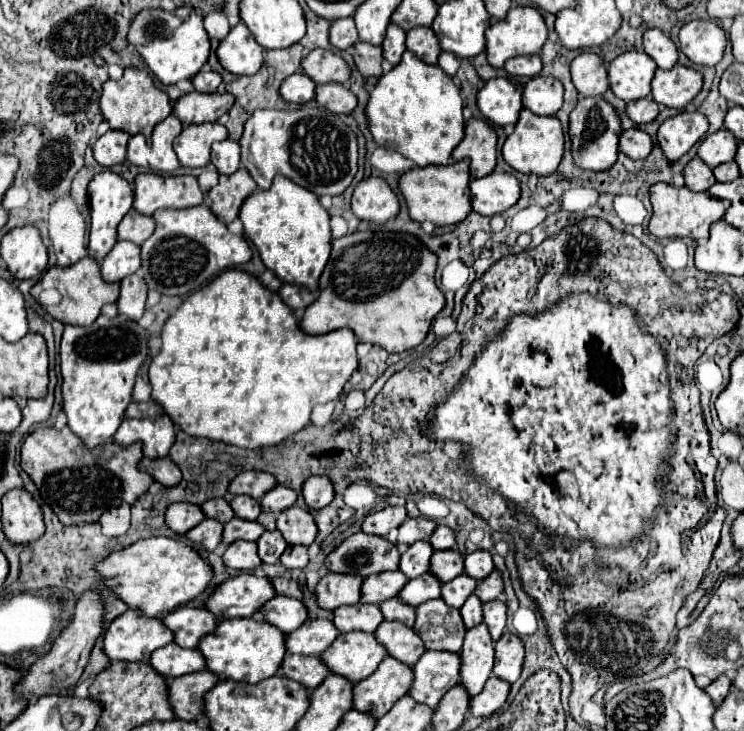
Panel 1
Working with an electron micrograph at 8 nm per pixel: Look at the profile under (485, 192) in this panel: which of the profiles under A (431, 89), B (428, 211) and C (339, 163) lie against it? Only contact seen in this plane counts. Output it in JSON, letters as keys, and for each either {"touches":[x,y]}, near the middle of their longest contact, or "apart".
{"A":"apart","B":{"touches":[468,194]},"C":"apart"}

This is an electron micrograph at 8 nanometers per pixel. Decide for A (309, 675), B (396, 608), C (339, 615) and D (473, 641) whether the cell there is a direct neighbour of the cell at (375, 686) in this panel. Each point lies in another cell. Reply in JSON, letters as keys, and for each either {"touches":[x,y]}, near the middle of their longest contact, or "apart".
{"A":"apart","B":"apart","C":"apart","D":"apart"}

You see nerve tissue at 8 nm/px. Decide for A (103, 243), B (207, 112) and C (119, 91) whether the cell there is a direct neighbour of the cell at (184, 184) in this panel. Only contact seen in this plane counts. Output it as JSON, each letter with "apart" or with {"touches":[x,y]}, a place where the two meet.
{"A":{"touches":[133,196]},"B":"apart","C":"apart"}

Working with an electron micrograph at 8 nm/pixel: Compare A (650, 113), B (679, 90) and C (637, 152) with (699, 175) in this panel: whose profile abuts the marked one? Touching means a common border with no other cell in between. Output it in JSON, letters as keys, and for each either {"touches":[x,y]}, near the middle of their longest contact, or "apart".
{"A":"apart","B":"apart","C":"apart"}

